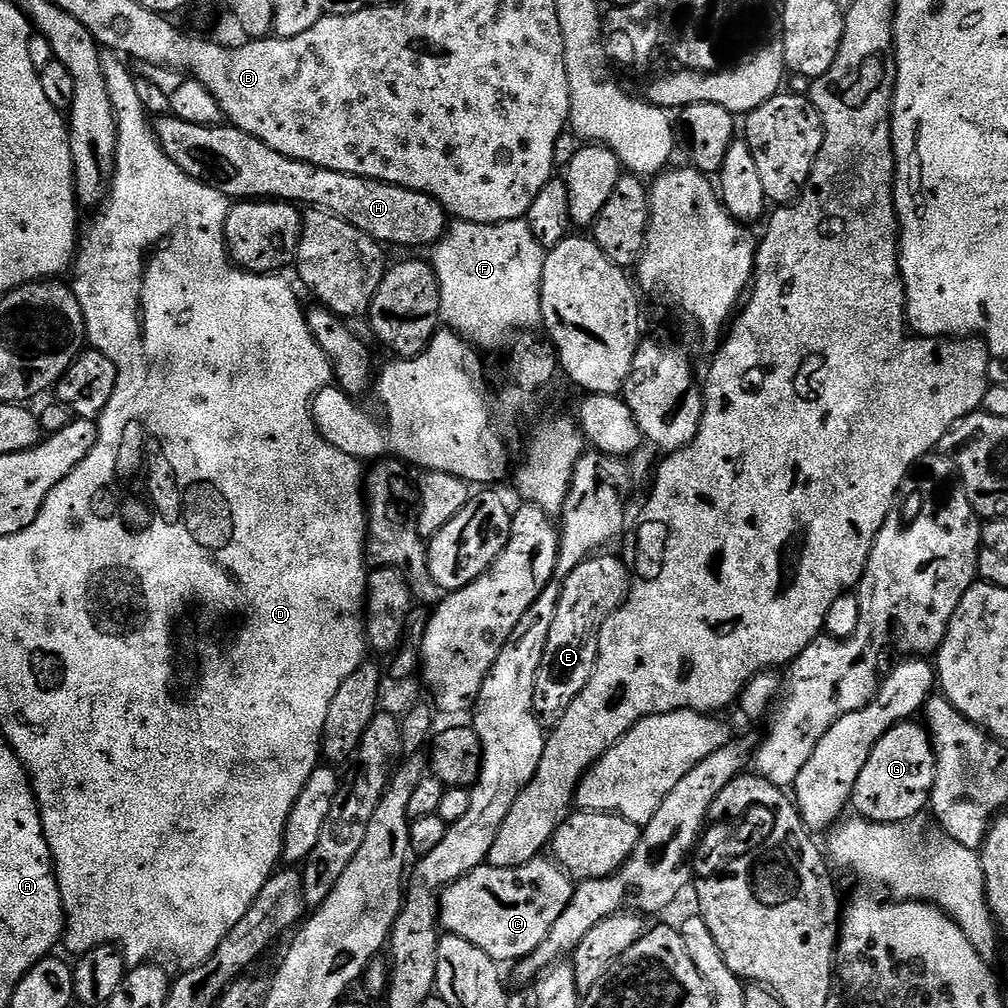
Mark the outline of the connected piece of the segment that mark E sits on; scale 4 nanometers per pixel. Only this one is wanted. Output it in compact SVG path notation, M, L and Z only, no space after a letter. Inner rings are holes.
M596 554L584 560L571 575L563 579L560 588L560 601L550 626L546 654L542 654L534 694L536 715L548 730L555 729L562 722L566 710L570 710L570 702L574 702L574 698L586 690L596 672L600 632L630 591L629 565L627 568L618 557L604 555L608 554Z

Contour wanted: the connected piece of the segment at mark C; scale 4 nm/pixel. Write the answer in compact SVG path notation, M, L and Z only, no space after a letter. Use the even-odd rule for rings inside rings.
M544 859L511 866L485 862L470 870L439 893L439 927L445 933L466 938L501 966L525 960L546 942L554 922L570 906L574 891L572 877L555 859Z

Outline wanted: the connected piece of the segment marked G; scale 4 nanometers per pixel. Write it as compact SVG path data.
M920 722L896 724L874 746L862 774L852 791L851 807L856 807L856 816L870 820L874 824L902 824L917 819L920 811L929 807L936 777L936 751L932 749L932 738L928 729Z

